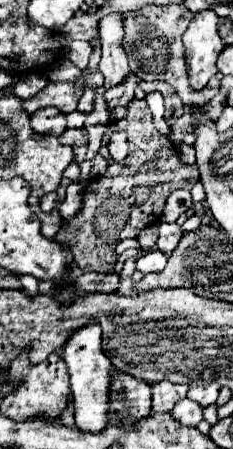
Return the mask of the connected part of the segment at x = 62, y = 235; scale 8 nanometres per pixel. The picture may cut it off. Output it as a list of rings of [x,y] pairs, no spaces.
[[[133,100],[127,108],[127,116],[141,118],[125,118],[115,122],[113,130],[125,130],[129,134],[129,156],[123,162],[113,162],[109,158],[107,172],[85,186],[81,210],[63,222],[55,236],[59,244],[71,250],[81,272],[111,274],[117,262],[115,246],[125,238],[137,238],[145,226],[155,224],[171,192],[179,188],[191,190],[195,182],[199,182],[197,166],[183,164],[171,140],[155,130],[147,102]]]

